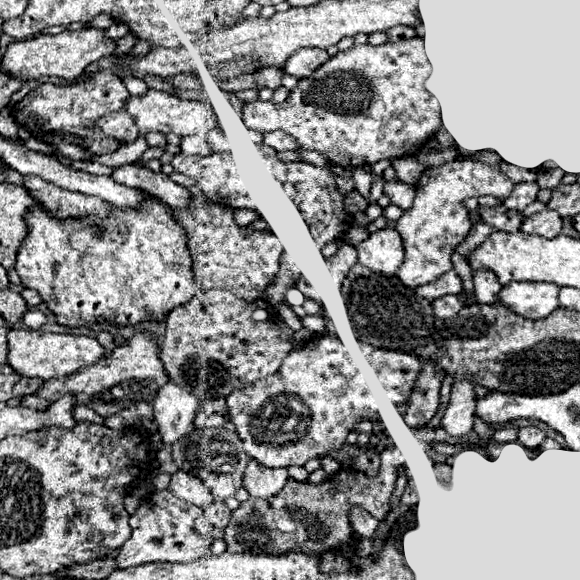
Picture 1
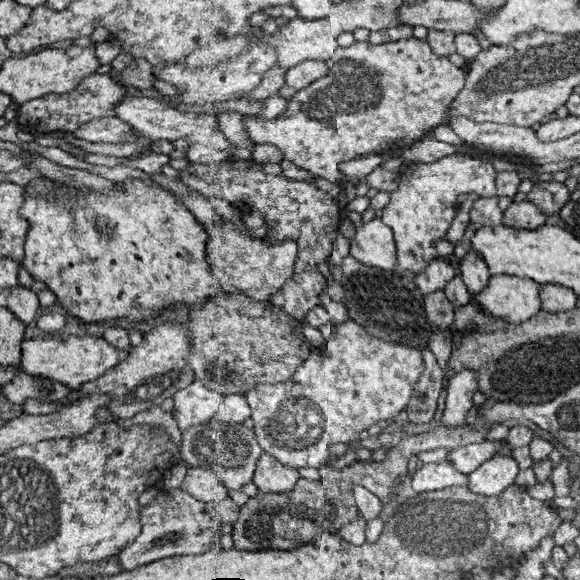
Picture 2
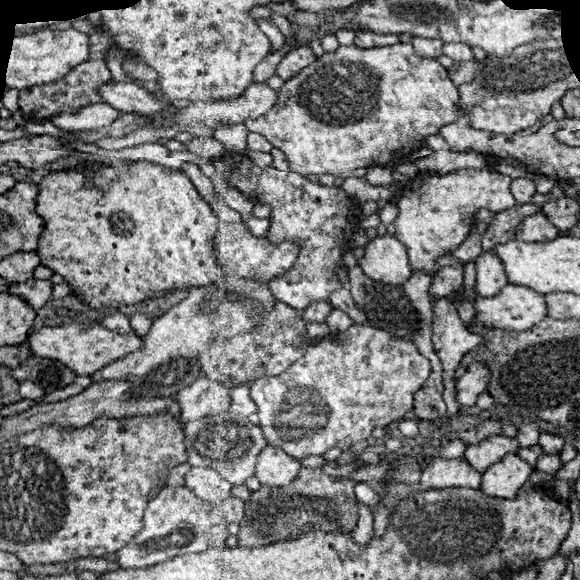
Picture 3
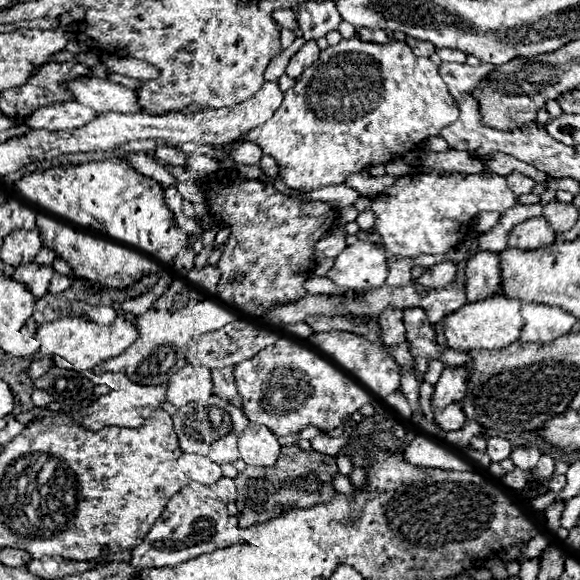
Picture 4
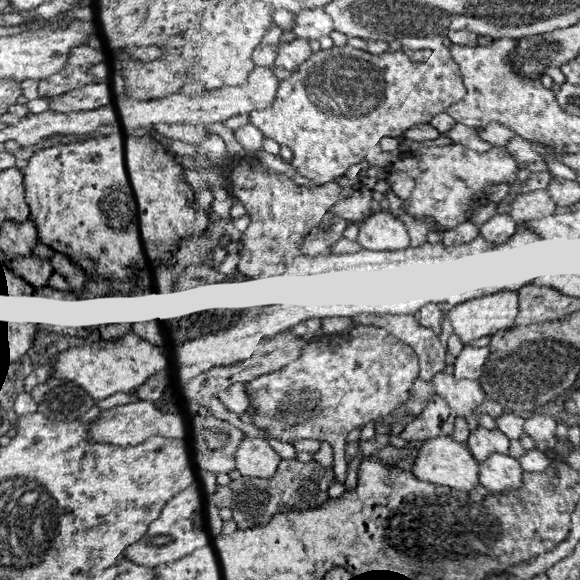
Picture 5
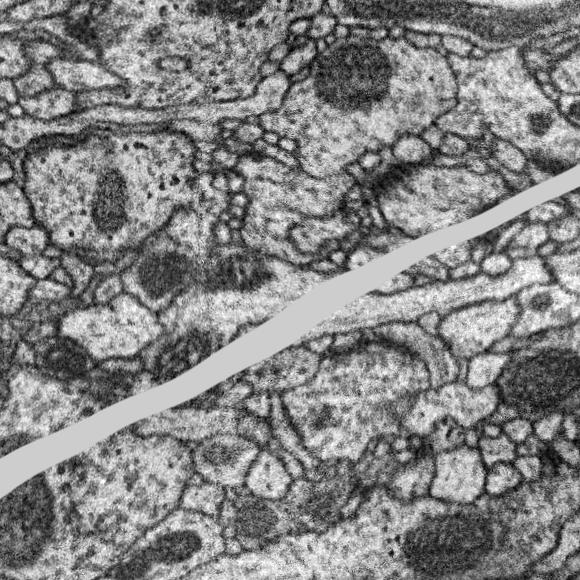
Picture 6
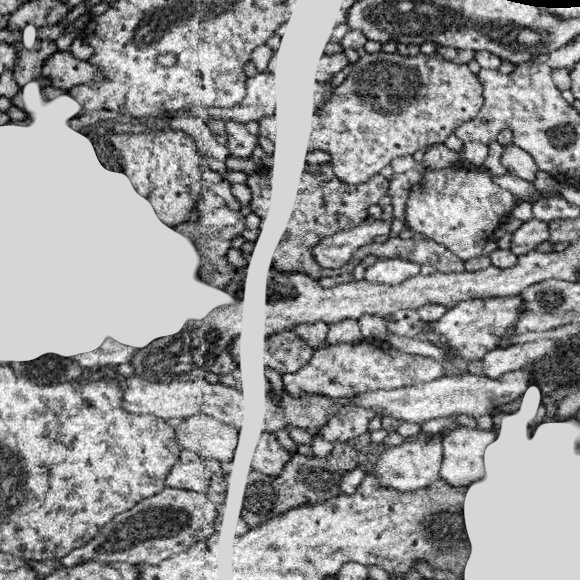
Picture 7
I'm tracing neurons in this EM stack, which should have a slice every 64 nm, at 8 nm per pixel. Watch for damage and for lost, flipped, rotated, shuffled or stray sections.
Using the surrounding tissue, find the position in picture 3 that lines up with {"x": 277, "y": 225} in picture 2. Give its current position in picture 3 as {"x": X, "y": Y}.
{"x": 284, "y": 217}

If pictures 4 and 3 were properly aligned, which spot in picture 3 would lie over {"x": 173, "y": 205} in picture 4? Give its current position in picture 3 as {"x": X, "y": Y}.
{"x": 206, "y": 188}

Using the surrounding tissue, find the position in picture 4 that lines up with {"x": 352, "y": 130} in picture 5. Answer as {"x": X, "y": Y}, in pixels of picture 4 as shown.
{"x": 354, "y": 131}

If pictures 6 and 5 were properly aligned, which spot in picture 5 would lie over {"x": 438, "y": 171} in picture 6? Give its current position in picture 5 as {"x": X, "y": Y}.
{"x": 448, "y": 151}

